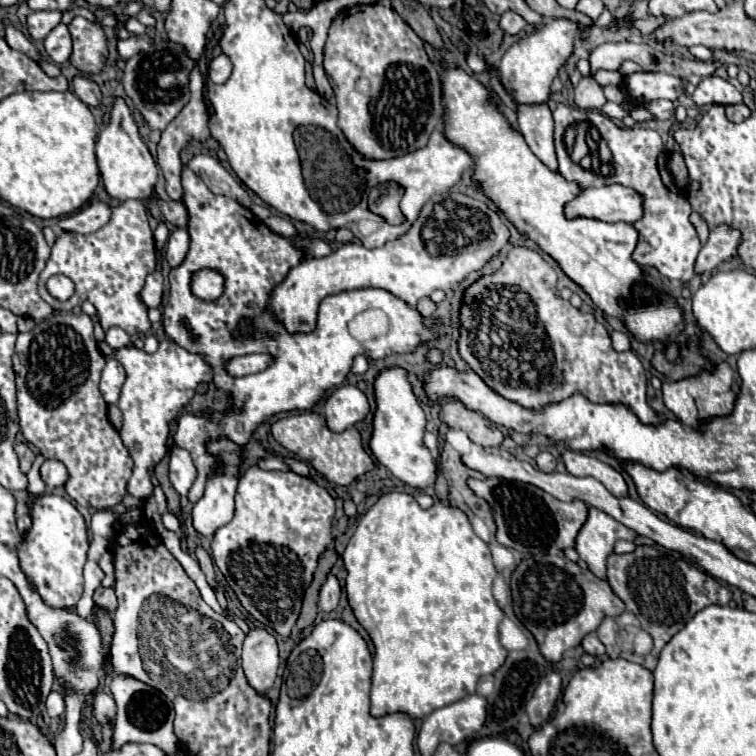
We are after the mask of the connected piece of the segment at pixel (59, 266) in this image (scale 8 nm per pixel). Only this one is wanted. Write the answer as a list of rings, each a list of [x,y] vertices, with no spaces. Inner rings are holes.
[[[125,201],[111,209],[109,223],[99,231],[89,235],[61,233],[57,237],[51,257],[39,275],[39,295],[55,311],[71,311],[75,305],[91,301],[99,313],[103,331],[117,325],[131,337],[145,335],[151,329],[151,321],[147,319],[147,307],[139,293],[145,285],[145,277],[155,269],[155,263],[155,243],[147,221],[147,211],[141,201]],[[57,273],[67,275],[75,283],[75,295],[65,303],[53,299],[45,289],[45,281]]]

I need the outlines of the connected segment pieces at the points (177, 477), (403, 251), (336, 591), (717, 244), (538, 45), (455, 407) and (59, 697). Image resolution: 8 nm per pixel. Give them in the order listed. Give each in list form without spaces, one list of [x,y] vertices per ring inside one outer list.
[[[173,447],[169,457],[171,457],[171,461],[169,461],[171,483],[179,495],[187,495],[187,491],[191,489],[191,485],[197,477],[197,467],[195,467],[191,455],[181,447]]]
[[[459,191],[439,193],[439,195],[433,195],[423,205],[419,219],[397,241],[385,243],[379,249],[367,249],[361,243],[345,243],[327,257],[307,259],[295,267],[291,267],[287,277],[271,289],[267,311],[287,329],[287,333],[295,335],[295,333],[311,333],[317,325],[319,303],[327,295],[335,295],[341,291],[379,287],[379,289],[391,291],[393,295],[401,297],[405,303],[415,307],[421,297],[431,295],[435,289],[449,291],[453,285],[463,281],[469,273],[483,269],[487,265],[487,261],[491,261],[493,257],[497,257],[501,253],[501,249],[509,243],[509,237],[511,237],[511,233],[509,233],[505,221],[499,217],[499,213],[495,209],[489,209],[487,203],[477,201],[473,197],[467,197]]]
[[[329,573],[325,585],[321,587],[321,597],[319,597],[319,607],[325,611],[325,613],[331,613],[337,605],[339,605],[339,597],[341,597],[341,587],[339,587],[339,581],[333,573]]]
[[[719,225],[717,229],[713,229],[709,233],[707,245],[699,251],[699,255],[695,259],[695,275],[709,273],[719,263],[733,259],[739,239],[741,239],[741,235],[735,229],[729,229],[727,225]]]
[[[553,19],[543,29],[533,35],[523,37],[519,43],[511,45],[499,63],[499,77],[507,91],[513,93],[513,99],[519,103],[541,103],[549,97],[551,81],[555,79],[559,67],[573,53],[573,43],[577,37],[577,25],[569,19]]]
[[[447,401],[441,407],[439,419],[451,429],[465,431],[469,439],[481,447],[497,447],[505,439],[497,425],[493,425],[491,421],[485,421],[485,417],[481,417],[479,413],[465,409],[459,401]]]
[[[53,689],[45,701],[47,713],[49,717],[61,717],[65,713],[65,701],[63,701],[63,691],[61,689]]]

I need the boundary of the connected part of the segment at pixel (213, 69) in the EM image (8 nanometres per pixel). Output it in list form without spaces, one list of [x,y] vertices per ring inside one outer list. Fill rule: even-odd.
[[[219,55],[219,57],[215,57],[211,63],[209,63],[209,79],[213,81],[213,83],[225,83],[227,79],[229,79],[229,75],[231,75],[231,61],[229,61],[229,57],[225,57],[225,55]]]

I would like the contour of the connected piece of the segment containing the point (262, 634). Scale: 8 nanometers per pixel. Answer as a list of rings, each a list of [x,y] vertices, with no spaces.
[[[253,629],[243,643],[243,671],[249,685],[259,693],[267,695],[273,687],[279,667],[277,641],[265,629]]]

